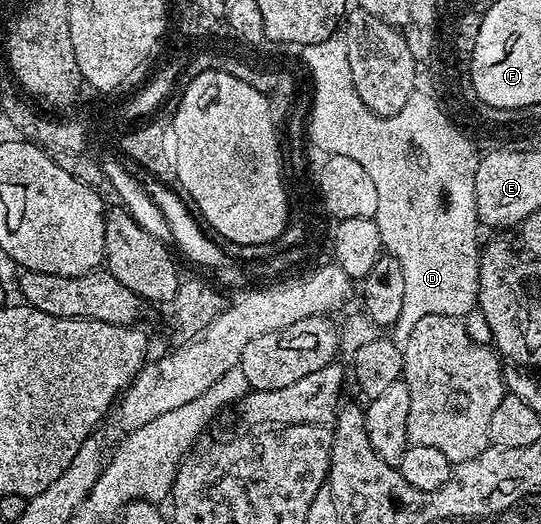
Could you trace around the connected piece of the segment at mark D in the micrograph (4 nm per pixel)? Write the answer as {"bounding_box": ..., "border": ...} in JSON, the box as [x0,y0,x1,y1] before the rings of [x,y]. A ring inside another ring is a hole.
{"bounding_box":[304,34,479,341],"border":[[[340,34],[327,41],[307,45],[304,53],[317,77],[317,108],[315,115],[307,115],[313,129],[307,139],[317,151],[328,147],[326,156],[342,155],[359,161],[367,169],[375,189],[379,192],[379,209],[375,216],[384,250],[399,261],[403,269],[403,313],[395,325],[396,338],[403,341],[415,329],[415,321],[432,315],[464,317],[477,307],[477,265],[479,262],[479,224],[473,220],[475,175],[473,151],[469,143],[445,122],[424,93],[415,93],[394,115],[377,115],[369,109],[355,91],[351,65],[347,61],[347,45]]]}

